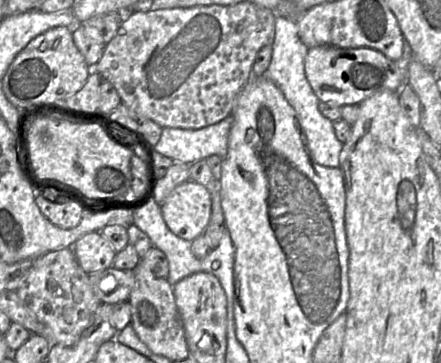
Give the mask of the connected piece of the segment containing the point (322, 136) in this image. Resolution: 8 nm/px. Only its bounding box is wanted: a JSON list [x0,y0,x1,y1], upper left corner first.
[264,17,343,168]

